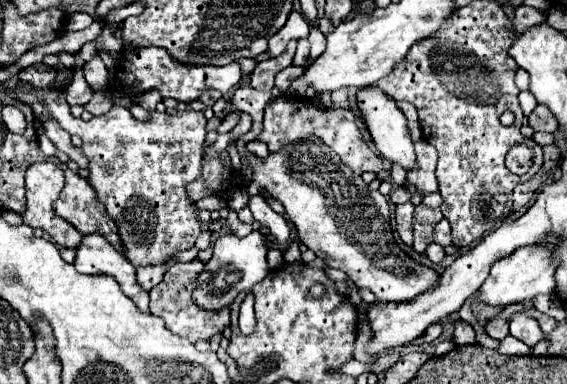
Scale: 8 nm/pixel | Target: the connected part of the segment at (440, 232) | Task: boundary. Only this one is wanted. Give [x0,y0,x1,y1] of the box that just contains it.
[433,220,451,246]

